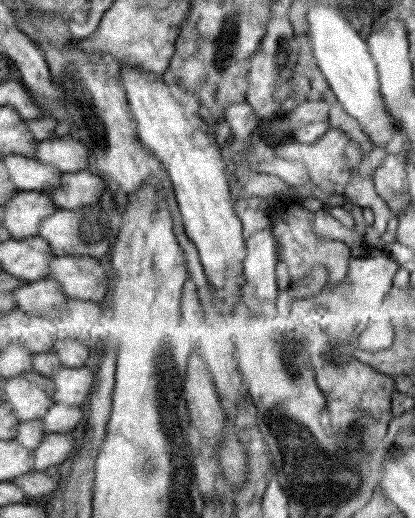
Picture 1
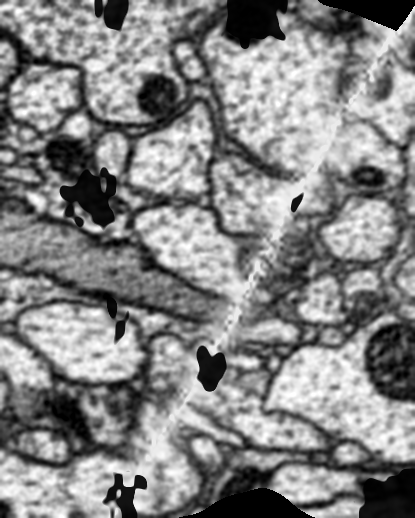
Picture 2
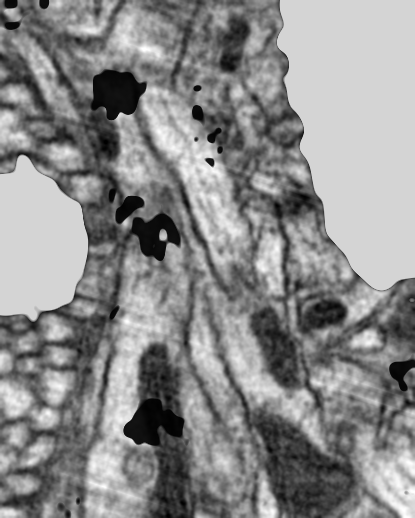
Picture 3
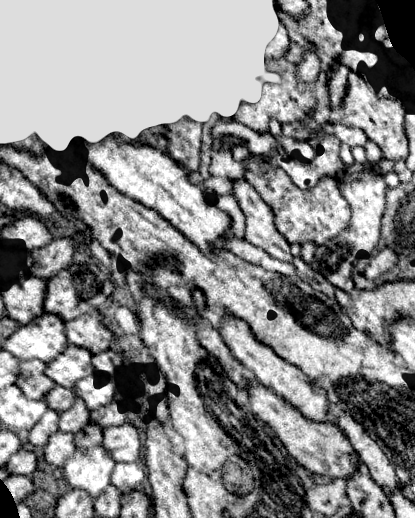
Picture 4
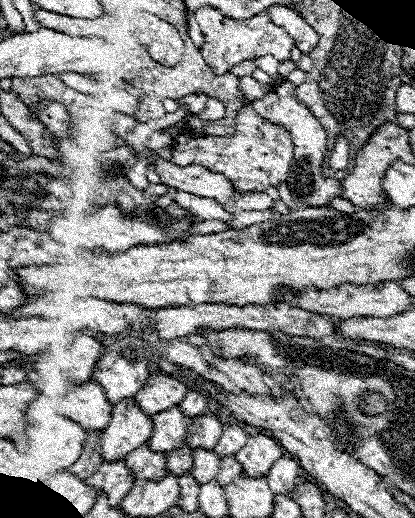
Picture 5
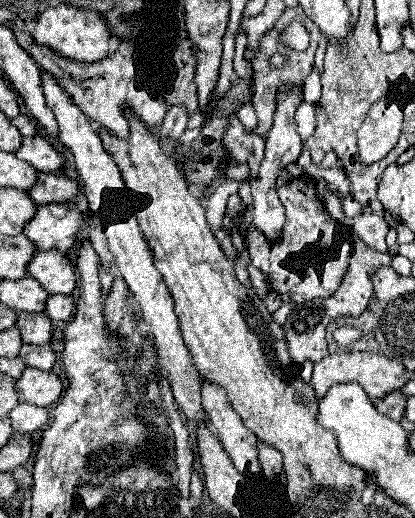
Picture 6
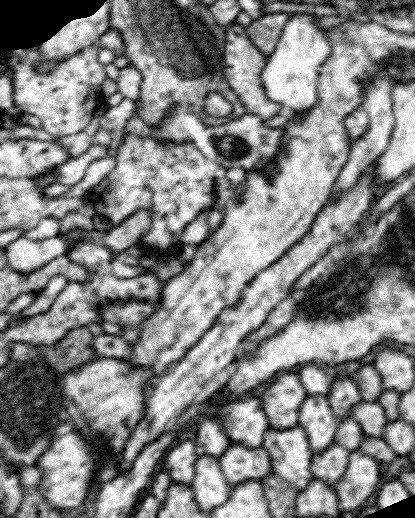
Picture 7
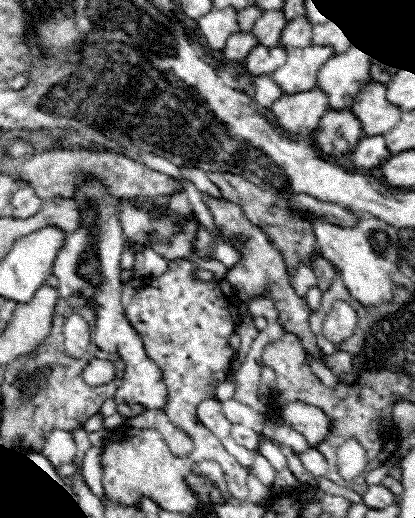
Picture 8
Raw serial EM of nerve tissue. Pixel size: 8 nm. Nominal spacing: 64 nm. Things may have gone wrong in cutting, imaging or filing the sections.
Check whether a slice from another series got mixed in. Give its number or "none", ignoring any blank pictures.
2

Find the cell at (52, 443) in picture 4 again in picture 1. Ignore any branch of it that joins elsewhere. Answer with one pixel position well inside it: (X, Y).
(14, 363)

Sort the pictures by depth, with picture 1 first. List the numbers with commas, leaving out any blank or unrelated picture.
1, 3, 4, 5, 6, 7, 8

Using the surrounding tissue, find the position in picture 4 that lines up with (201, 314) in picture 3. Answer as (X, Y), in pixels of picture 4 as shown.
(226, 311)

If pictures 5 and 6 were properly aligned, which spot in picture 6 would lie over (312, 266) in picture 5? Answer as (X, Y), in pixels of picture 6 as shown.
(238, 359)

